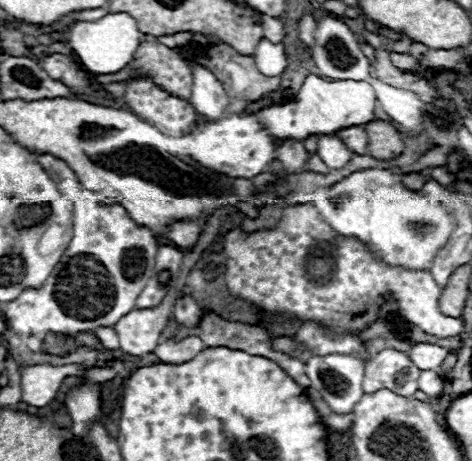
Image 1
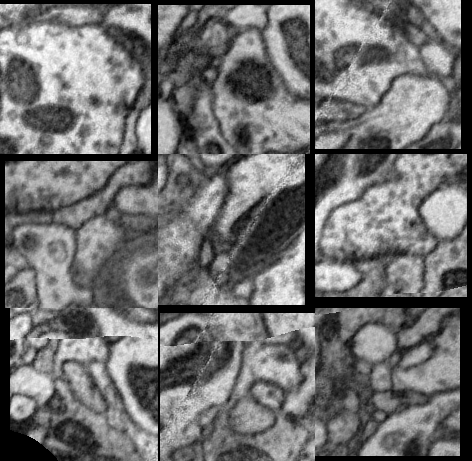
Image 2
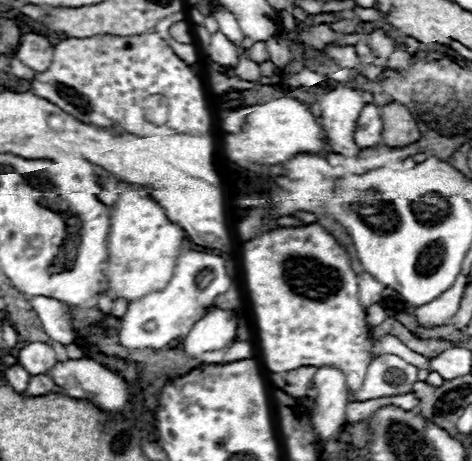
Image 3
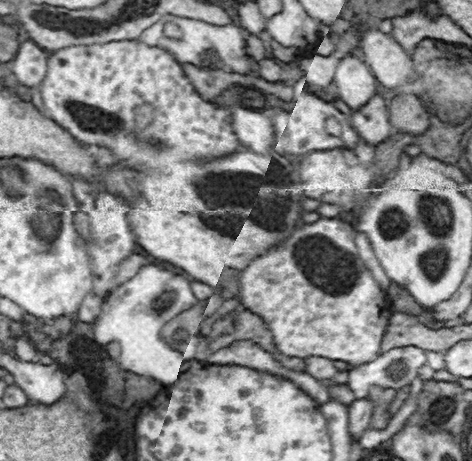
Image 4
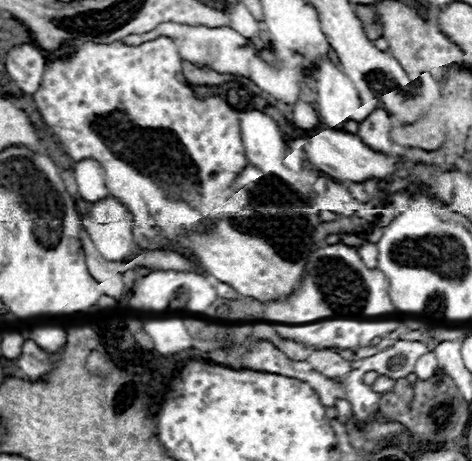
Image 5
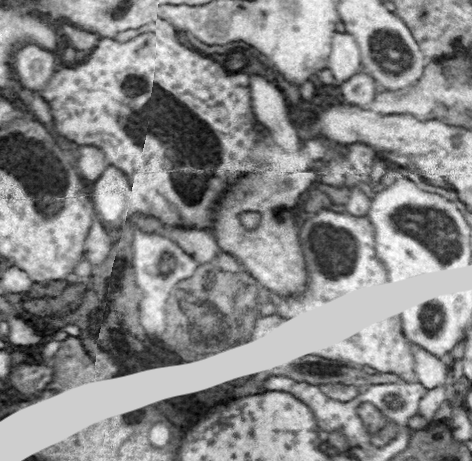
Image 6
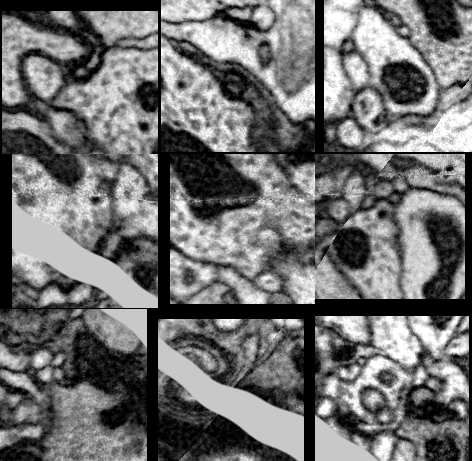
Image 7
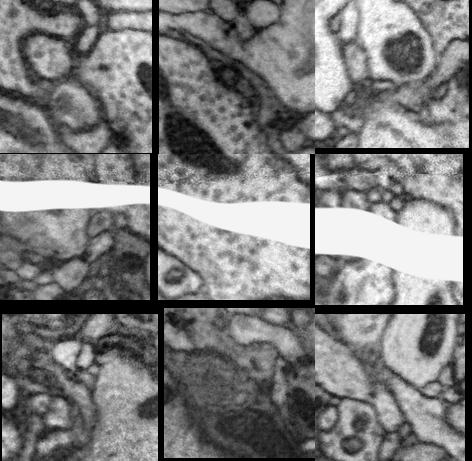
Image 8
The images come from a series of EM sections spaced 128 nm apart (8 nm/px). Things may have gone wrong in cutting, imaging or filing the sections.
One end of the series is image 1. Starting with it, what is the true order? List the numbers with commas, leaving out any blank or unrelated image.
1, 2, 3, 4, 5, 6, 7, 8

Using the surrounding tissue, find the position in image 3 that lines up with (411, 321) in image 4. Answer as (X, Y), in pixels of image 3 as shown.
(405, 331)

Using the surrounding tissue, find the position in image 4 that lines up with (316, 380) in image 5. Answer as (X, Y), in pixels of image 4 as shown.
(312, 382)

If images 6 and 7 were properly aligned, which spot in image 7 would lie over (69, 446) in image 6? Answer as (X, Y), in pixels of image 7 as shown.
(36, 446)

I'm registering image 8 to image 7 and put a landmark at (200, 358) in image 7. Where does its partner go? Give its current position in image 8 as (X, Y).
(216, 362)

